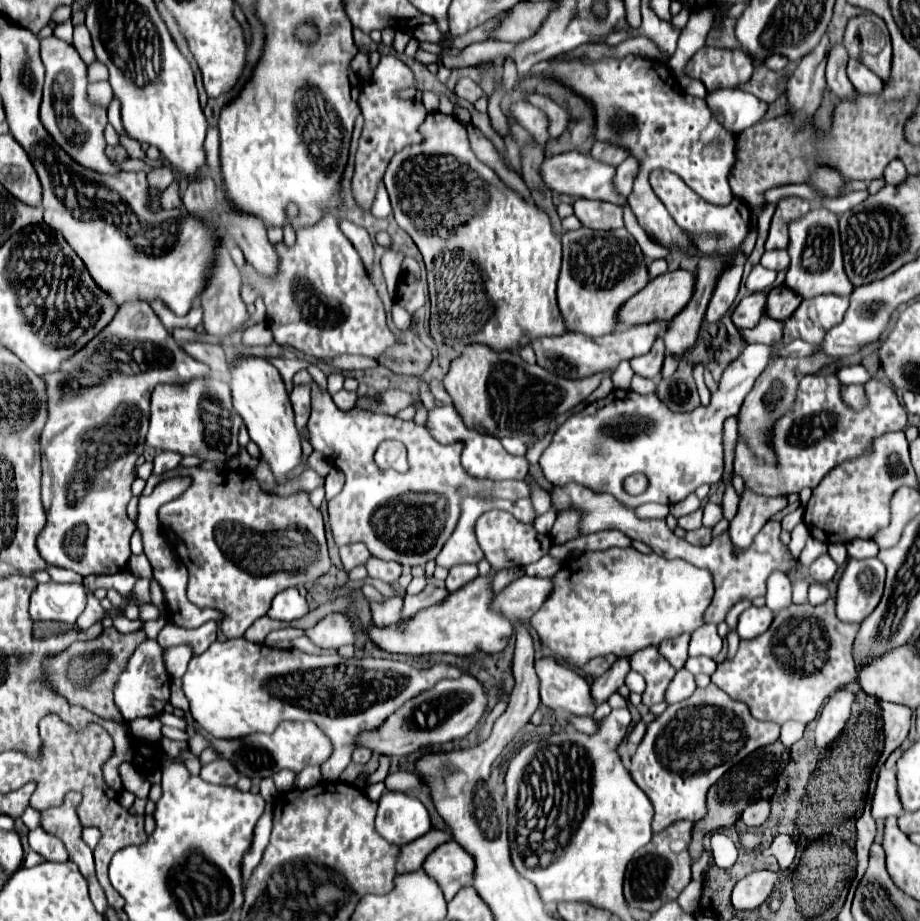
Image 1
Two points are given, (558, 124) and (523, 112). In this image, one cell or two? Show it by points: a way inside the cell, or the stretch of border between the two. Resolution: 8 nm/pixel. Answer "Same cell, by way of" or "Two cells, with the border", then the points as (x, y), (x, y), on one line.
Two cells, with the border (523, 98), (544, 112), (544, 115), (548, 118), (548, 133), (551, 140)

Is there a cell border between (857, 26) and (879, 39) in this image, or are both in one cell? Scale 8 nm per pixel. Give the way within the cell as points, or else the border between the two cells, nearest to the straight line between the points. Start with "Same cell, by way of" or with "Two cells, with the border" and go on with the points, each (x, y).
Same cell, by way of (868, 32)

